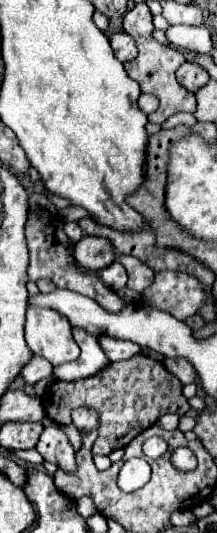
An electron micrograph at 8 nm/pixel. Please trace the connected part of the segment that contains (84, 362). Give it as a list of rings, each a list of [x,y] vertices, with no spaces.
[[[73,328],[73,338],[75,338],[81,354],[75,362],[67,362],[67,364],[61,364],[61,366],[53,368],[55,378],[81,380],[85,376],[93,376],[97,370],[101,370],[109,364],[105,352],[99,346],[99,336],[97,334],[91,334],[83,328]]]

